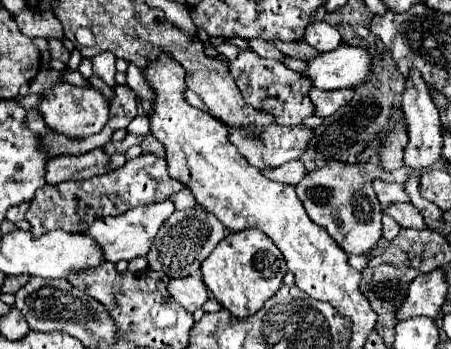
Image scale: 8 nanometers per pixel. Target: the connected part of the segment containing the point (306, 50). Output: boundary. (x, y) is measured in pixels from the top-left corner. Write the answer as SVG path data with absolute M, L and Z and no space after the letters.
M274 39L274 47L290 57L296 57L296 59L302 59L302 61L308 61L312 57L316 57L318 53L308 45L308 43L302 43L302 41L296 41L296 43L276 43Z

